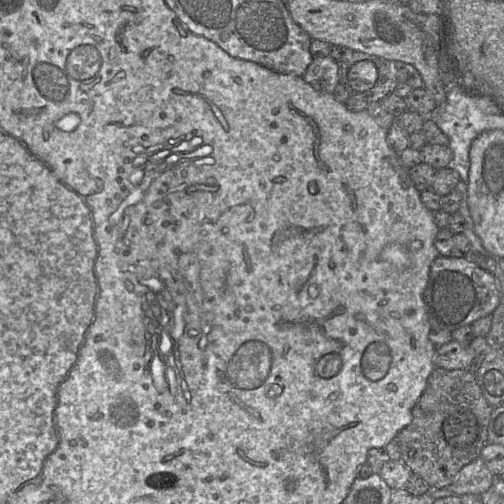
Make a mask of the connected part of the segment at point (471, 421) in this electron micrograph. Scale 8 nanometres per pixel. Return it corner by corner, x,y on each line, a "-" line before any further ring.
435,367
412,409
411,423
394,438
401,452
401,460
412,474
420,476
428,484
430,490
440,490
451,485
464,466
481,457
482,449
488,443
488,425
493,409
484,397
473,371

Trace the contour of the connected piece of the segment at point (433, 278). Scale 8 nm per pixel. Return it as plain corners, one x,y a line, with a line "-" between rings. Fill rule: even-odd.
438,255
430,267
425,289
425,304
432,330
453,331
485,316
491,316
500,302
500,291
494,276
464,257

